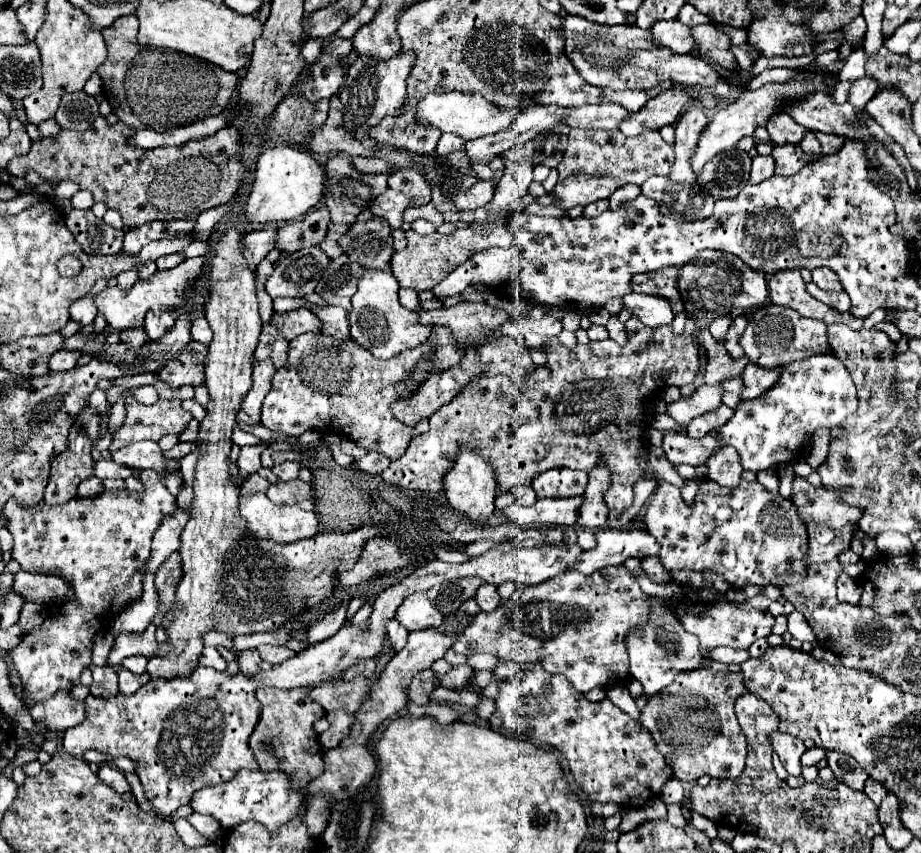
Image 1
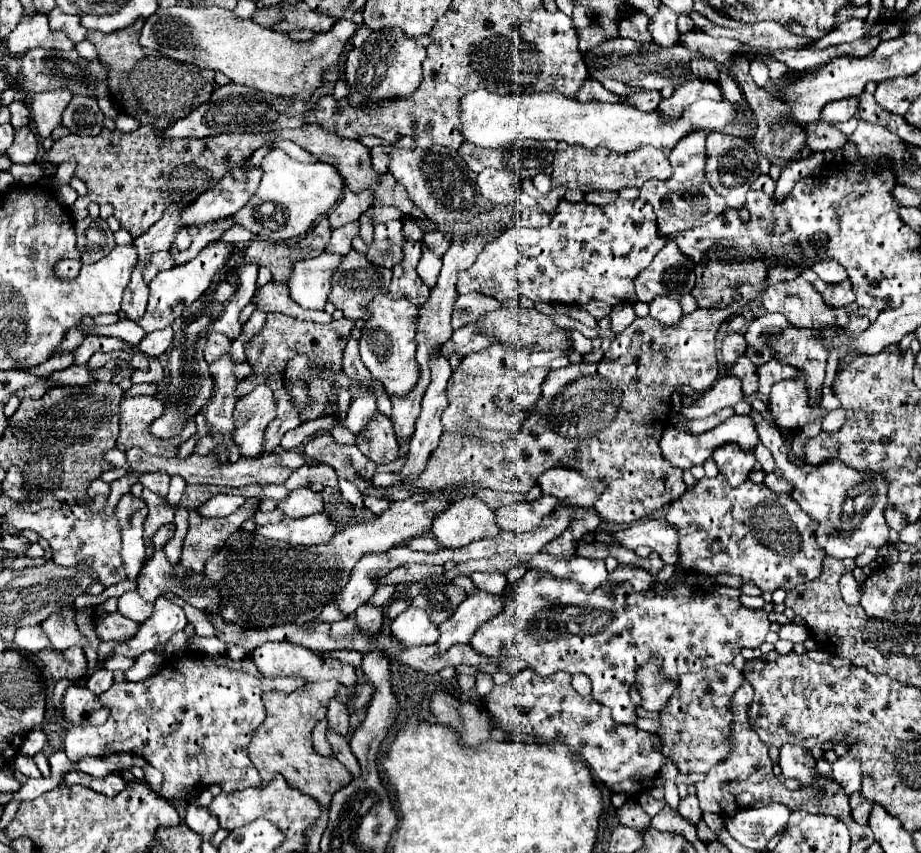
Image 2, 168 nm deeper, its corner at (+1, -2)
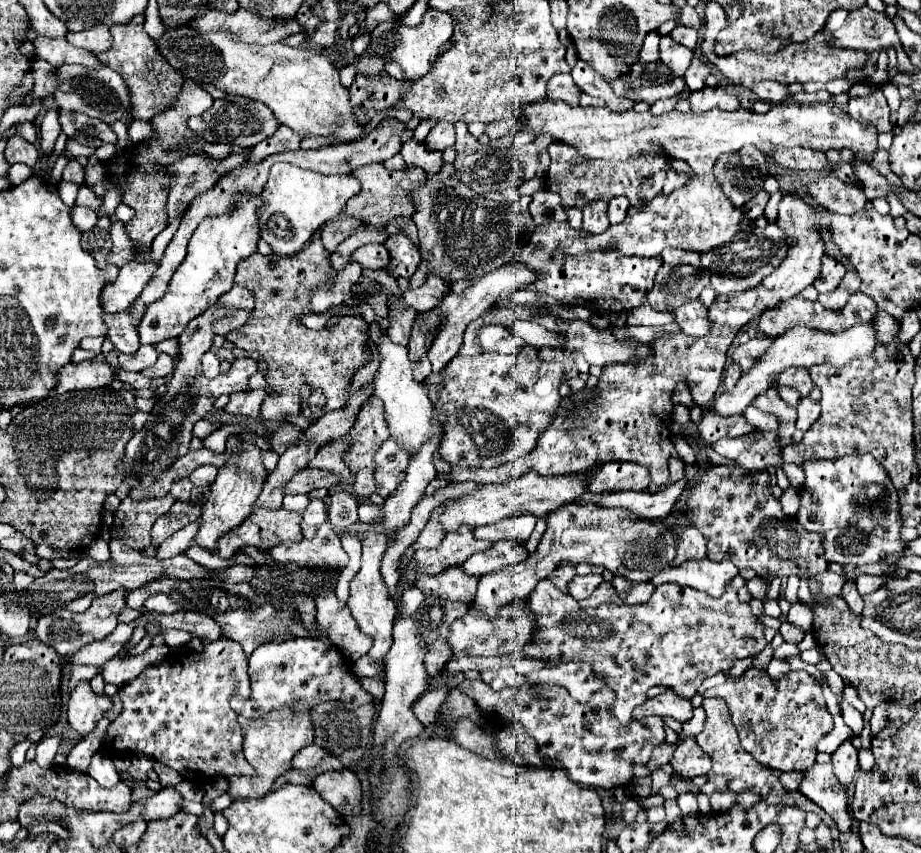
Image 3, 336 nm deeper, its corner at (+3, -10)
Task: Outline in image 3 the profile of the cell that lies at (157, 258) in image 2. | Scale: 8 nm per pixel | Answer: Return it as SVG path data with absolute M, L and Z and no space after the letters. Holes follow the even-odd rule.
M166 227L152 245L150 261L128 261L126 265L120 267L120 273L116 281L108 287L104 287L102 295L102 309L104 313L118 313L128 309L142 293L142 289L150 283L152 275L160 267L160 259L164 255L166 245L170 243L172 235L176 233L176 227Z

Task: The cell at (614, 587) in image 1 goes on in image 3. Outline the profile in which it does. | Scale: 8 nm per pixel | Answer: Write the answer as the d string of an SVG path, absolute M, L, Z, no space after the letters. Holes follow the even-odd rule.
M542 579L530 593L528 605L538 617L538 633L524 647L524 657L544 661L548 667L558 667L568 661L588 663L594 675L616 693L614 705L610 705L610 713L620 721L622 727L632 723L632 711L646 701L648 689L662 687L674 691L678 697L692 699L704 679L716 673L726 673L736 659L756 655L766 647L764 625L760 625L758 617L752 615L748 605L738 601L738 593L732 587L726 587L726 595L720 599L712 599L706 593L694 591L690 587L664 583L656 587L654 595L642 605L604 603L592 609L582 607L576 599L564 595L558 587L548 583L548 579Z

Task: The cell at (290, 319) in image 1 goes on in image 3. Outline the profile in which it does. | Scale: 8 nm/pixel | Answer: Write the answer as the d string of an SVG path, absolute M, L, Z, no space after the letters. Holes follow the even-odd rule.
M320 239L310 241L302 251L290 257L264 257L260 253L250 255L248 261L240 263L236 271L236 283L256 293L256 305L250 321L226 335L226 339L238 349L258 351L262 355L268 365L266 383L272 389L300 389L300 385L308 385L314 391L322 391L326 395L322 413L344 407L352 373L370 359L370 341L366 335L368 323L364 319L344 317L336 327L317 331L306 329L294 319L298 313L310 313L308 291L312 291L316 283L332 279L334 273L336 271L330 265L330 253L324 249Z

